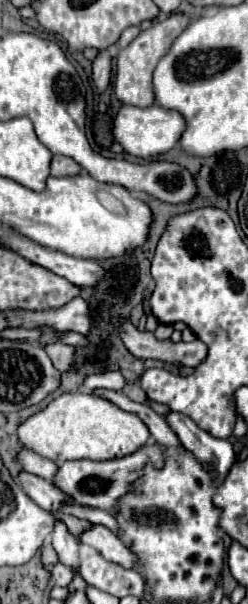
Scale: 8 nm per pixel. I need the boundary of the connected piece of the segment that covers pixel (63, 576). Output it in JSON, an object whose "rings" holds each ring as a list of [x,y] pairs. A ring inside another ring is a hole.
{"rings":[[[55,564],[51,570],[51,580],[55,586],[67,586],[73,578],[73,570],[63,566],[63,564]]]}

